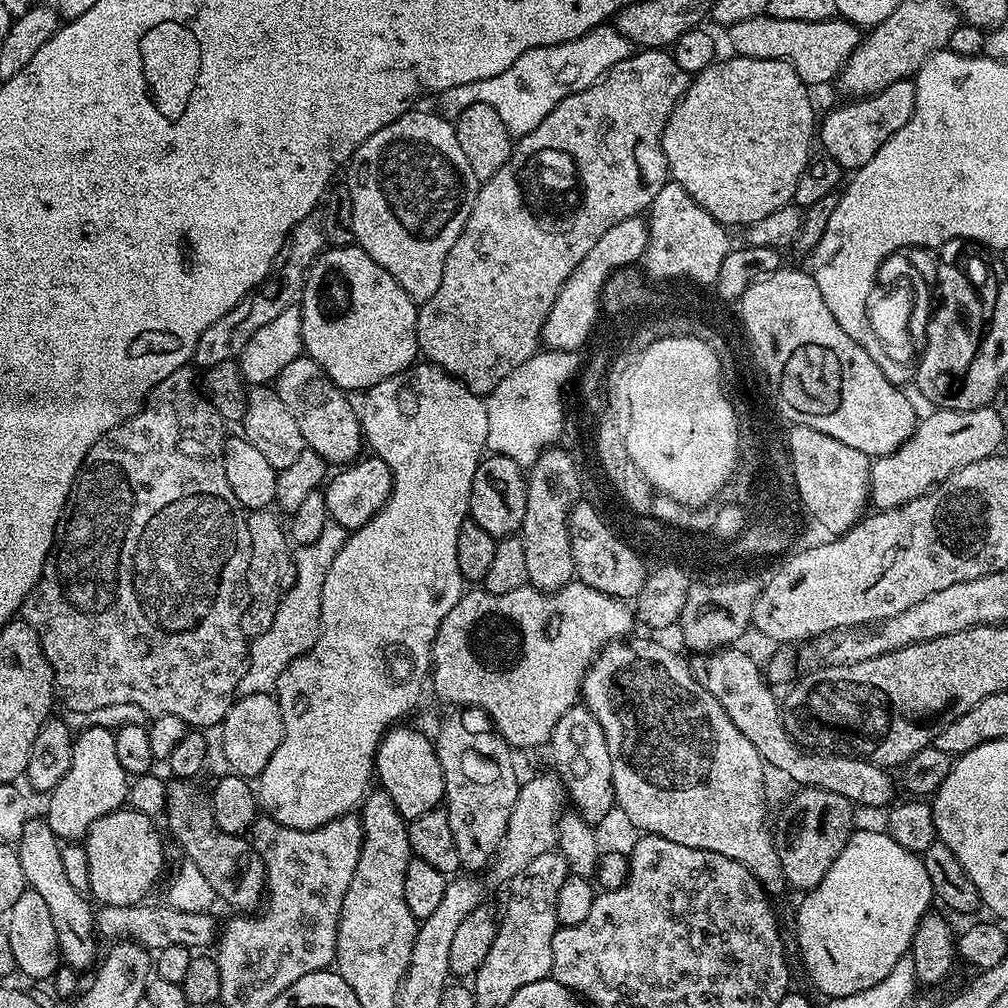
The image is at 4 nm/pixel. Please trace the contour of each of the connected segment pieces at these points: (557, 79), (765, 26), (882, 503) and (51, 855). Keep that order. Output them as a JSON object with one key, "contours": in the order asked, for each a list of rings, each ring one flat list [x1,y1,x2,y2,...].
{"contours":[[[605,22,577,40,526,50,526,54,522,54,522,58,518,58,510,70,502,70,502,74,494,78,466,82,466,86,454,86,439,93,439,115,455,118,462,114,462,110,466,110,466,106,485,104,498,110,498,118,502,118,513,137,525,136,538,126,538,122,542,122,542,118,546,118,546,114,550,114,550,110,554,110,554,106,558,106,558,102,562,102,562,98,581,92,589,84,601,79,602,73,611,68,614,61,625,60,630,55,629,49,623,48,623,43,608,48,608,40,620,39,620,31]],[[767,14,736,22,727,32,728,40,732,43,731,51,735,55,763,60,784,60,794,66,794,70,809,86,828,84,831,80,833,83,862,39,861,29,843,18,806,22,774,18]],[[995,407,975,408,974,410,950,410,941,408,934,410,929,416,923,417,917,423,914,434,901,448,885,456,872,460,872,483,870,485,870,500,877,509,887,510,902,506,906,501,926,494,931,488,942,483,954,470,962,470,962,466,970,466,970,462,984,460,988,456,997,455,1000,443,1004,440,1006,426,1002,422,999,411]],[[30,818,26,822,22,830,22,838,15,845,18,850,18,862,22,862,24,883,30,891,39,894,46,901,50,918,54,921,54,934,58,934,58,946,63,963,73,970,88,967,91,969,98,960,98,952,96,956,98,933,93,905,85,893,74,890,74,886,70,886,70,878,62,867,61,841,56,839,54,830,50,830,47,819,36,819]]]}

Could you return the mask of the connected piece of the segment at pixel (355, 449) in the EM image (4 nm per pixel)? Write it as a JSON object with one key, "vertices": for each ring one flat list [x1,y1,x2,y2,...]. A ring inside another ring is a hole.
{"vertices":[[301,354,282,369,282,374,276,376,274,387,278,398,286,402,286,410,294,414,294,422,298,422,298,430,302,430,305,445,313,448,325,462,347,466,361,455,362,433,357,405,347,400,349,397,345,389,336,387,320,369,318,362]]}

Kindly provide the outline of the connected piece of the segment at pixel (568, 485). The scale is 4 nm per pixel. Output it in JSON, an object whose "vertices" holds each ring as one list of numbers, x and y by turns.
{"vertices":[[553,446,531,465,526,479,526,518,522,518,518,535,526,550,528,584,542,592,556,592,572,583,576,574,570,521,572,509,582,496,580,469,567,447]]}

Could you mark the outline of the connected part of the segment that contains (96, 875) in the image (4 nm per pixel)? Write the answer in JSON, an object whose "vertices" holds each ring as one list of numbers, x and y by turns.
{"vertices":[[131,806,106,814,90,826,82,843,86,850,86,862,90,862,90,886,88,892,97,905,134,906,156,884,164,868,164,844,160,841,157,821,137,812]]}

